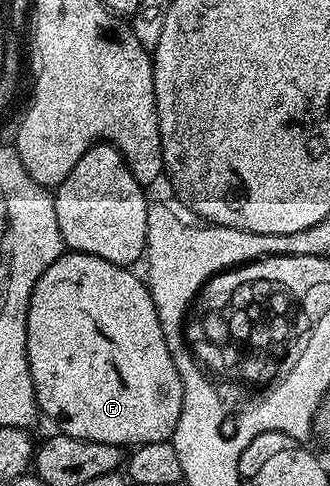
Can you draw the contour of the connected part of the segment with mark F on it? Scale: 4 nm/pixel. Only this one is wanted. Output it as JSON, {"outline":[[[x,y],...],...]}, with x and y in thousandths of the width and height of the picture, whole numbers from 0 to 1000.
{"outline":[[[197,519],[182,531],[139,551],[103,584],[103,601],[91,609],[91,634],[79,650],[79,724],[91,749],[91,774],[103,782],[109,831],[124,854],[133,852],[158,868],[173,868],[179,891],[209,893],[248,905],[285,905],[297,914],[345,914],[379,922],[409,922],[430,914],[479,914],[518,903],[539,872],[539,856],[552,848],[558,800],[539,774],[539,757],[527,757],[527,733],[515,733],[515,716],[503,716],[503,691],[491,691],[491,667],[479,667],[479,634],[467,634],[467,617],[448,599],[448,582],[433,570],[409,564],[409,553],[333,543],[333,535],[309,535],[297,527]]]}

